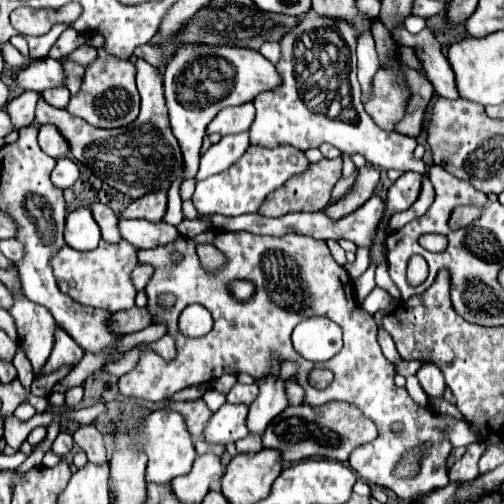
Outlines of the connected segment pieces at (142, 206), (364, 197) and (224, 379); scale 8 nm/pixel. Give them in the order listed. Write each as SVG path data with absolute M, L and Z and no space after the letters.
M155 192L155 194L145 194L143 198L133 200L125 212L123 218L147 218L151 222L163 220L167 212L167 194L165 192Z
M371 164L357 168L357 178L355 178L351 192L347 192L341 202L327 206L325 214L331 216L333 220L341 218L343 214L351 214L351 210L357 210L363 202L367 202L373 196L377 182L379 182L379 170L377 168L373 168Z
M225 374L221 376L219 379L217 379L213 386L216 390L219 390L219 392L223 392L224 394L227 394L229 390L236 384L237 382L237 376L231 375L231 374Z

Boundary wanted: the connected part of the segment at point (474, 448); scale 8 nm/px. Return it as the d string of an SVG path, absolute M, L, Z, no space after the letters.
M479 442L469 444L465 456L451 466L449 478L451 478L451 480L455 480L455 478L475 480L475 478L477 478L477 462L479 462L481 454L483 454L483 446L479 446Z

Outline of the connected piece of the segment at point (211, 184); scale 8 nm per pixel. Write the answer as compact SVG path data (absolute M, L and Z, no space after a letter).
M281 144L275 148L249 146L245 154L231 168L197 182L193 204L201 214L239 216L247 212L259 212L261 204L267 200L269 194L279 190L289 178L303 174L307 168L309 168L309 160L305 152L295 146L289 144Z

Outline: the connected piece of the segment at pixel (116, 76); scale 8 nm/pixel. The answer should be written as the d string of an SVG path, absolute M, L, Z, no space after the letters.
M99 50L99 60L87 66L81 92L71 96L67 110L95 128L121 128L131 124L139 114L139 92L135 86L135 66L129 60L119 60L105 50Z

